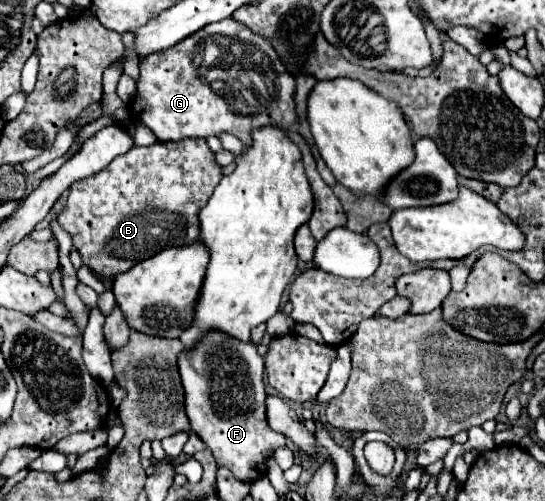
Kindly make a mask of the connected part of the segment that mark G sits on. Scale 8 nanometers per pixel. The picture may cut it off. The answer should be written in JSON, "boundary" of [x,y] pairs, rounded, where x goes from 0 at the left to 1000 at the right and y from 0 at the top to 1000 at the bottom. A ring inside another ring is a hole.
{"boundary":[[[411,36],[407,44],[374,52],[363,68],[341,76],[341,84],[327,84],[327,92],[312,100],[297,100],[297,108],[275,108],[275,116],[257,132],[250,190],[237,220],[253,228],[253,244],[272,251],[294,283],[349,271],[382,275],[418,263],[459,295],[462,259],[481,251],[528,259],[543,244],[539,180],[539,152],[525,140],[503,96],[448,48]],[[444,132],[488,132],[488,196],[481,192],[481,204],[470,196],[470,176],[437,172],[437,144]],[[396,160],[407,160],[411,172],[418,172],[418,188],[385,176]]]}

